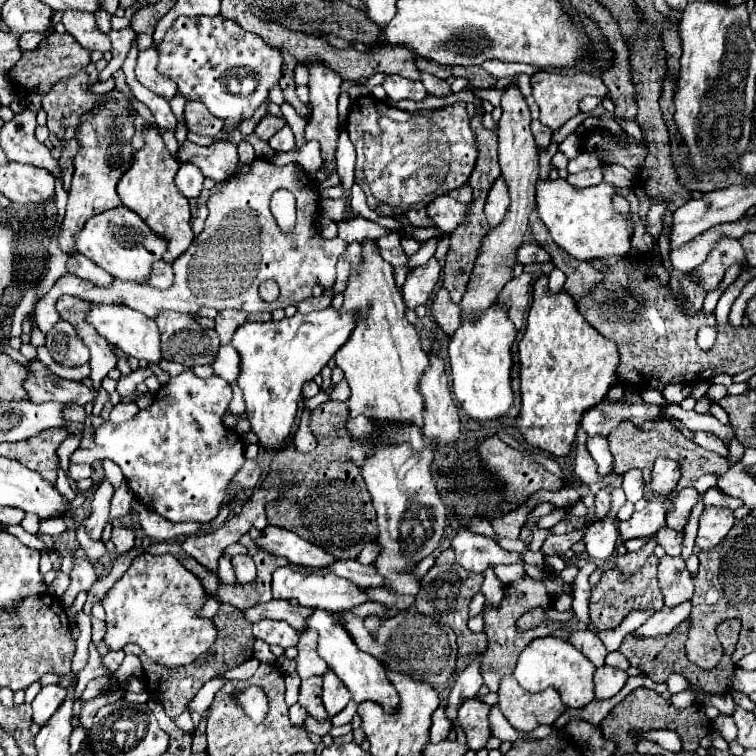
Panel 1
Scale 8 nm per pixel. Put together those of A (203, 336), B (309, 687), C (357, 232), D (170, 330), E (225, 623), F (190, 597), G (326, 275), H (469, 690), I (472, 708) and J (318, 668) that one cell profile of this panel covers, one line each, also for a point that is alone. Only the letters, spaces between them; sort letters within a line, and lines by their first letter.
A D
B
C
E
F
G
H
I
J

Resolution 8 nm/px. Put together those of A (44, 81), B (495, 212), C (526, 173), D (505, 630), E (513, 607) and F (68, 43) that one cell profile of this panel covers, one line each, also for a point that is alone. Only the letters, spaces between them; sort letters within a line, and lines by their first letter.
A F
B
C
D E

